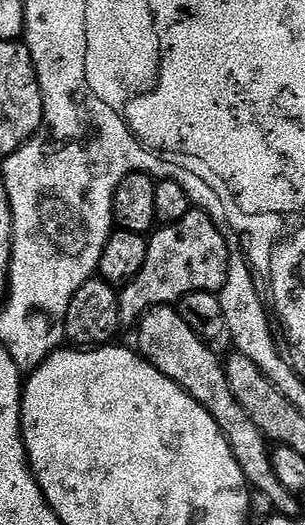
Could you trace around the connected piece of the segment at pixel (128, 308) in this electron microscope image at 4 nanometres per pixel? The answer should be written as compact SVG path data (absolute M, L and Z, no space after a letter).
M199 207L189 209L182 219L178 219L169 225L161 224L148 237L148 250L146 251L146 263L142 263L142 271L134 275L132 280L127 282L119 290L120 295L120 324L121 326L135 326L141 315L150 307L155 305L172 305L180 301L182 295L188 295L194 291L206 291L207 293L219 294L224 288L228 278L228 263L230 260L230 246L224 238L222 229L214 223L209 213Z

